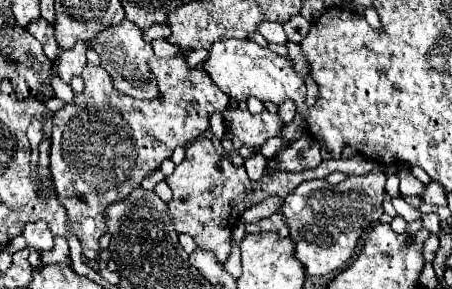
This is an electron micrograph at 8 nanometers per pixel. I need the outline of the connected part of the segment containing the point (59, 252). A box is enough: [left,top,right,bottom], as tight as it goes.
[38,236,69,265]

